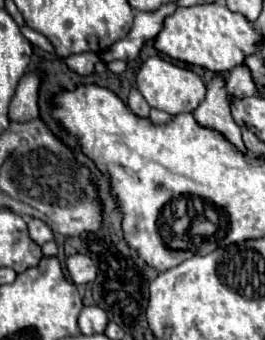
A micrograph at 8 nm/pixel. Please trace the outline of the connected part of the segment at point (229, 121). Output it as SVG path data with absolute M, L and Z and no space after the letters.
M217 75L213 83L207 87L207 97L193 111L193 115L199 125L207 129L215 129L217 133L223 133L223 137L227 137L231 145L235 145L241 153L247 153L247 147L243 145L243 139L241 139L241 129L231 117L229 101L225 97L225 81L221 75Z

